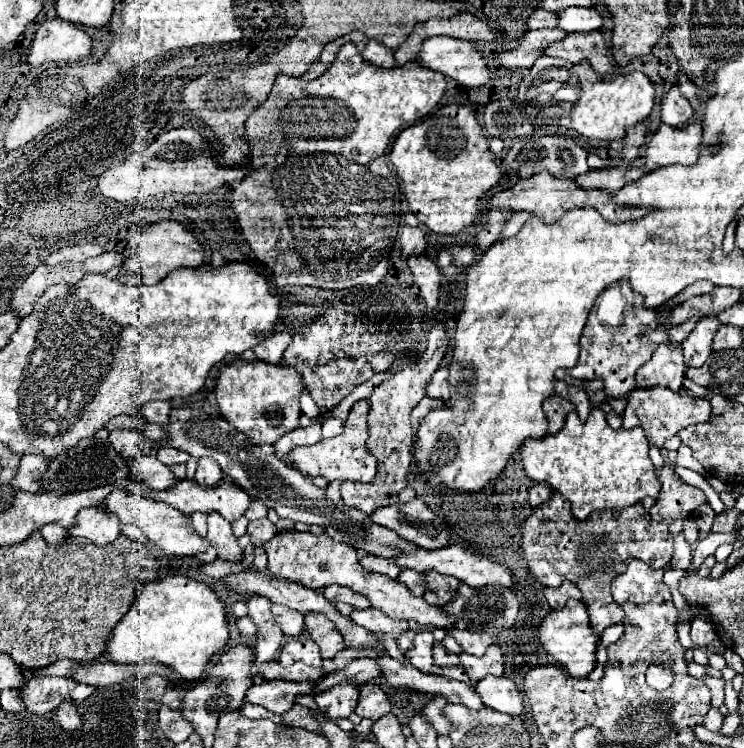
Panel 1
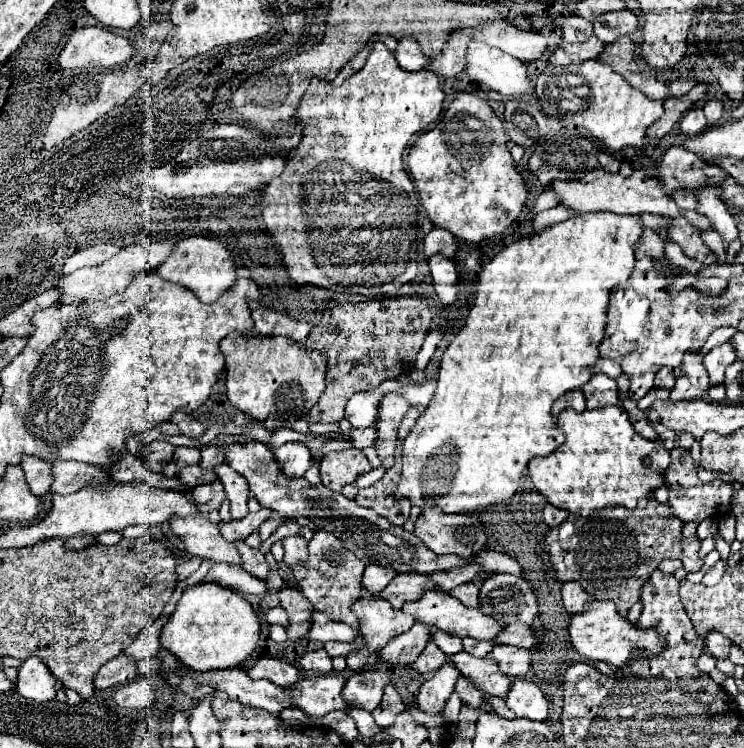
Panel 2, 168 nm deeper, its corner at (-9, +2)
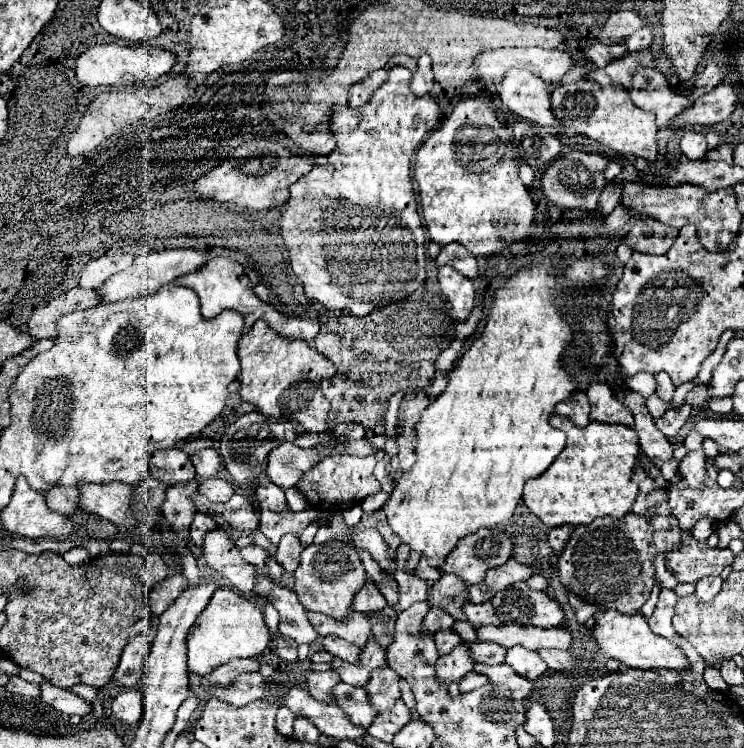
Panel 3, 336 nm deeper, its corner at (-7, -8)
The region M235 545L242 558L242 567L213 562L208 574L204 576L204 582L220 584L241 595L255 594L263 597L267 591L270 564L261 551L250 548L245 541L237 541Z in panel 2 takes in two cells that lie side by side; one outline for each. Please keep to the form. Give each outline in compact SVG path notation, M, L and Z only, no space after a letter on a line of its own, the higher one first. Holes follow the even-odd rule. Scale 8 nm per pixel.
M237 541L235 545L242 558L242 568L255 578L266 581L271 567L264 558L264 554L259 550L255 550L255 548L250 548L245 541Z
M213 562L208 574L204 576L204 582L220 584L223 588L230 588L241 595L252 594L262 596L266 594L267 583L244 568L228 563Z

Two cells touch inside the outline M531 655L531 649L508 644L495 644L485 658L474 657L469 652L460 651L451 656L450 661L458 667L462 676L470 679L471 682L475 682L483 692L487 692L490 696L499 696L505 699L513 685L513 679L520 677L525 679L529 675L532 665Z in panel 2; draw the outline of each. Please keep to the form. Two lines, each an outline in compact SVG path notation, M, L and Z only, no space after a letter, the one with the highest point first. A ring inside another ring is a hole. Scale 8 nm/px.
M495 644L485 659L493 659L501 666L501 672L513 676L513 679L525 679L531 671L531 649L519 648L508 644Z
M466 651L450 657L461 675L475 682L483 692L490 696L505 699L513 685L513 676L501 672L501 666L493 659L474 657Z

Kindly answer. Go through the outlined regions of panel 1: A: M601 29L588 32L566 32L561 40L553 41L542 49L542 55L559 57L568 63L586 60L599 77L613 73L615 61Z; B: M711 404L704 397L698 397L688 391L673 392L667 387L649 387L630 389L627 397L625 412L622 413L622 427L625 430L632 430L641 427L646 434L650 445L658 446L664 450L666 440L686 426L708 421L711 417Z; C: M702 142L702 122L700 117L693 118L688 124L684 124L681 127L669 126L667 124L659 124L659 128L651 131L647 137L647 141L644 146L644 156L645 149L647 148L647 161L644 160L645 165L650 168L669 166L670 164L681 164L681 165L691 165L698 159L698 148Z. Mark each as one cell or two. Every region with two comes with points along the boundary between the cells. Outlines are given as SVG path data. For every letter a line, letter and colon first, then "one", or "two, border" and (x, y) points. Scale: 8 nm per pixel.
A: one
B: one
C: one

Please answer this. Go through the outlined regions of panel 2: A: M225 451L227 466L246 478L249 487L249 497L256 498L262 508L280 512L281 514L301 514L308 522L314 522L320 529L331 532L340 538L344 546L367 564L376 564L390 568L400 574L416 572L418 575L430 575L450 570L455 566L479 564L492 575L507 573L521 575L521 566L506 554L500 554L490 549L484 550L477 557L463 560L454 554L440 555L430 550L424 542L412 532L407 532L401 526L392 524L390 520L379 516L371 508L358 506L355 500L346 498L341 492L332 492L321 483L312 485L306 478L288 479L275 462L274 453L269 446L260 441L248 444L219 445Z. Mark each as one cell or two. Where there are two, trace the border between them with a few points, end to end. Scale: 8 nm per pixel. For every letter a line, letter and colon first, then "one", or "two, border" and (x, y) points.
A: one

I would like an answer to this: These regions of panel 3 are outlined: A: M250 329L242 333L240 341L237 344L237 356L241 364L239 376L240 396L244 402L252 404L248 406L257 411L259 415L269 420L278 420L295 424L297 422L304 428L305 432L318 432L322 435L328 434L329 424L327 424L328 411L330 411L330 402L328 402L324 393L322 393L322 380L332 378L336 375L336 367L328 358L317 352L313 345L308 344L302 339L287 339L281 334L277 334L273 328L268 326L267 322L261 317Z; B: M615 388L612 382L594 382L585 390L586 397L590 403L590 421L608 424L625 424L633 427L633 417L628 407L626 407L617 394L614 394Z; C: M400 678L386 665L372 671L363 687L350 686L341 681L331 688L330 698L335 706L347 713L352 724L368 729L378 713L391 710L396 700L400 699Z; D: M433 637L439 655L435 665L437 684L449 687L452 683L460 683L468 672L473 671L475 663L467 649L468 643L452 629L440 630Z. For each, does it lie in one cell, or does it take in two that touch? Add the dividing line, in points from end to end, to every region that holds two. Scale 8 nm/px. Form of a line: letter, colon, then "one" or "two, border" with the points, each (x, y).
A: one
B: one
C: two, border (363, 686), (367, 701), (378, 712)
D: two, border (462, 640), (446, 655), (439, 656)

